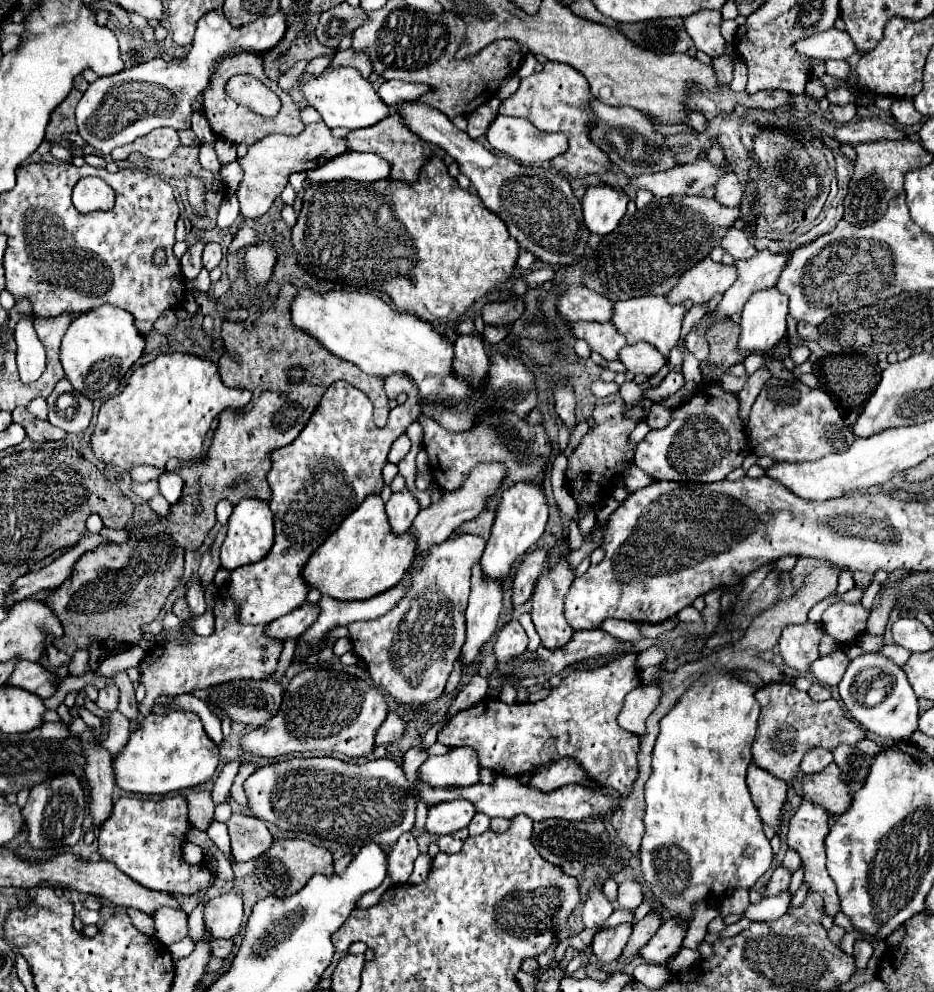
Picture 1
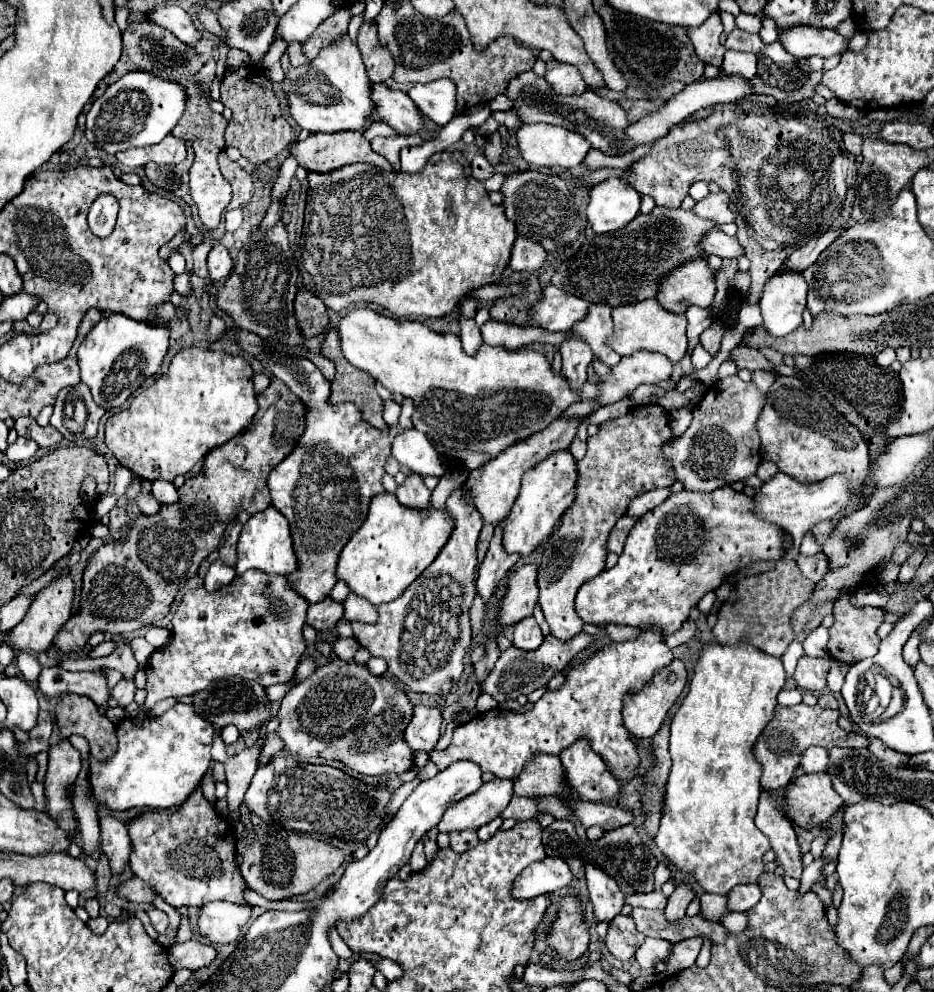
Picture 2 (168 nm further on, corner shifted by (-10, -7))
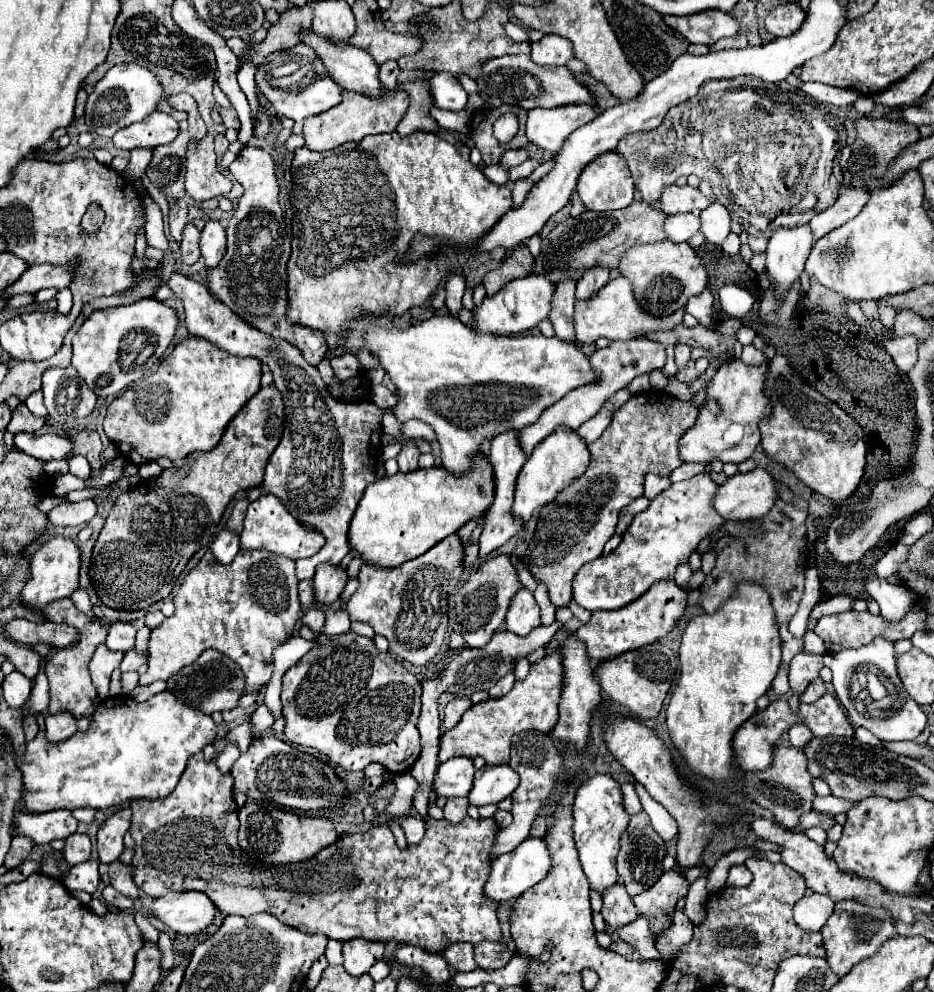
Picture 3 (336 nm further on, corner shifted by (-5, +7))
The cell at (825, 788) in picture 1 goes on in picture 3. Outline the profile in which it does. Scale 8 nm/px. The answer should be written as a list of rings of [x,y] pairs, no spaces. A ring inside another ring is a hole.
[[[776,746],[774,762],[770,770],[764,772],[746,772],[744,776],[744,794],[758,802],[762,808],[772,810],[774,818],[786,826],[796,828],[800,822],[800,816],[812,810],[812,800],[816,798],[816,792],[812,788],[812,776],[808,772],[808,760],[802,750],[794,750],[792,746]]]

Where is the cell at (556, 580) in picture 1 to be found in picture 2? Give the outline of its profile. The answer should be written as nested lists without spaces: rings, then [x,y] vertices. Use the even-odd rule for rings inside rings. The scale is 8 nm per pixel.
[[[643,404],[633,406],[629,414],[607,420],[601,424],[601,430],[597,436],[589,438],[589,450],[585,458],[579,462],[579,482],[577,482],[577,498],[575,504],[563,514],[561,524],[551,532],[551,536],[541,546],[541,562],[537,568],[537,586],[539,586],[539,606],[545,614],[545,620],[551,626],[551,634],[559,640],[569,640],[575,634],[583,630],[583,620],[575,612],[575,594],[583,582],[589,578],[595,578],[599,572],[605,570],[605,558],[607,558],[607,538],[613,530],[615,522],[625,516],[629,502],[649,490],[655,488],[667,488],[675,482],[675,470],[671,468],[671,462],[663,456],[661,448],[665,442],[671,440],[671,426],[667,418],[667,410],[663,410],[659,404]]]

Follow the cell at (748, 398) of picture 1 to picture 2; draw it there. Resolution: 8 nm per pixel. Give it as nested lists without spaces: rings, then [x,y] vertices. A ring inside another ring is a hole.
[[[753,372],[753,382],[761,392],[767,392],[771,384],[775,382],[775,374],[773,372]]]

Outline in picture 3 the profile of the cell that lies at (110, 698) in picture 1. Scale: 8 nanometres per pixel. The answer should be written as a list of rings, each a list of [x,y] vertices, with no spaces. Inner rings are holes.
[[[128,650],[128,652],[124,654],[122,662],[120,662],[120,670],[122,670],[122,672],[138,670],[138,666],[144,664],[144,662],[146,662],[146,656],[140,656],[140,654],[136,654],[134,650]]]

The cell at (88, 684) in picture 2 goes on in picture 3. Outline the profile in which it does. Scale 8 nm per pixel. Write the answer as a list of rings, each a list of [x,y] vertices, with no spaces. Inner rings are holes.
[[[100,644],[94,652],[94,656],[90,658],[90,676],[92,676],[92,682],[98,690],[98,698],[100,700],[106,700],[110,694],[108,694],[108,688],[110,688],[110,674],[118,668],[120,660],[122,660],[124,654],[118,654],[118,652],[110,652],[106,650],[104,644]]]

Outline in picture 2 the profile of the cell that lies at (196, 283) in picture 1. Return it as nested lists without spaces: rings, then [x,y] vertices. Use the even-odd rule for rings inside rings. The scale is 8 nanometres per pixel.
[[[186,273],[175,275],[173,281],[174,290],[181,295],[186,295],[191,290],[190,278]]]

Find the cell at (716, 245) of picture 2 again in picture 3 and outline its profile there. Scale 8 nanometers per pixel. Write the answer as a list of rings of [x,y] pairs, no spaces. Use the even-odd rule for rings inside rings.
[[[676,214],[676,216],[670,216],[666,220],[666,234],[668,234],[668,240],[672,242],[688,242],[692,236],[700,234],[702,230],[702,220],[700,216],[694,216],[694,214]]]

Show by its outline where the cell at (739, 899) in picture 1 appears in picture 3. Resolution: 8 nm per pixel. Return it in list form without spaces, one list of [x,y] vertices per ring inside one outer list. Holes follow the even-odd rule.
[[[732,866],[730,872],[728,872],[728,880],[726,880],[726,886],[730,888],[742,888],[742,886],[748,886],[752,882],[752,874],[746,866]]]

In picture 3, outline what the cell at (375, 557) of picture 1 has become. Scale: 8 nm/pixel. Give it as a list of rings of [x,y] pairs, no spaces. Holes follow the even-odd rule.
[[[478,454],[474,474],[466,478],[450,478],[446,470],[434,466],[430,470],[414,470],[412,474],[394,474],[374,480],[356,508],[348,530],[352,552],[366,564],[380,568],[396,568],[424,552],[446,536],[460,530],[470,518],[478,518],[492,502],[492,470],[490,462]]]

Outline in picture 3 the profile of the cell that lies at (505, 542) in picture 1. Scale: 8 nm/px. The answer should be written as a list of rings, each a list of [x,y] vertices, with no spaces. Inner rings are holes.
[[[558,428],[554,434],[550,434],[550,438],[542,440],[534,448],[532,456],[524,462],[524,466],[518,474],[516,500],[512,506],[514,518],[528,522],[530,516],[534,514],[534,510],[552,502],[566,486],[570,486],[570,482],[574,482],[578,476],[582,476],[586,472],[588,462],[590,462],[590,452],[588,452],[586,444],[572,430]]]

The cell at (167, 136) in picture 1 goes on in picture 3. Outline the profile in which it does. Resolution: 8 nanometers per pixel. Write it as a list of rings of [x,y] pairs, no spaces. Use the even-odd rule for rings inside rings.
[[[154,112],[146,122],[138,122],[134,126],[126,126],[118,130],[112,138],[116,148],[132,150],[132,148],[156,148],[162,144],[170,144],[178,136],[178,122],[164,112]]]

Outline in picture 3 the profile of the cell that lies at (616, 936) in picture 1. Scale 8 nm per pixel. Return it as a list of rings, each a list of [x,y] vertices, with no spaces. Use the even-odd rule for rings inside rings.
[[[614,884],[610,890],[606,890],[606,894],[602,894],[602,900],[604,900],[602,916],[604,916],[604,922],[608,924],[608,928],[618,930],[638,918],[638,910],[636,910],[632,898],[626,894],[624,886]]]

